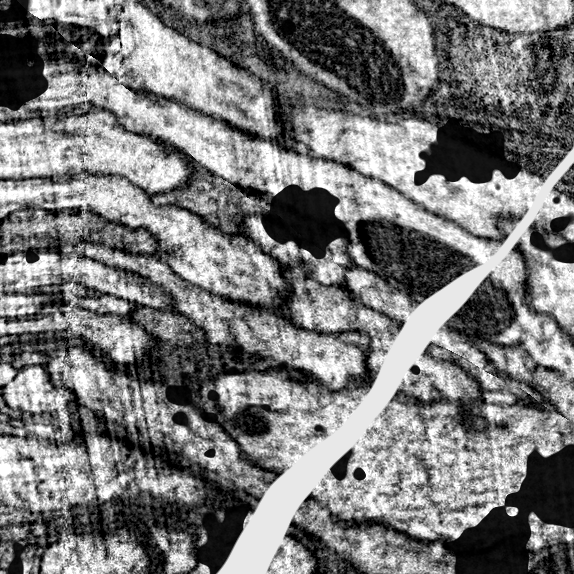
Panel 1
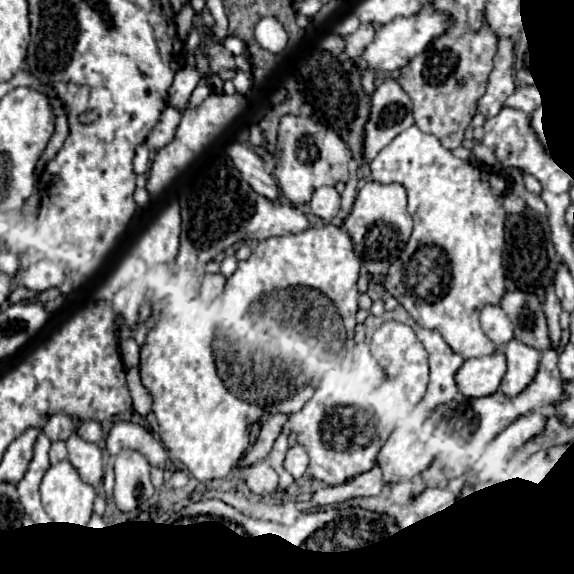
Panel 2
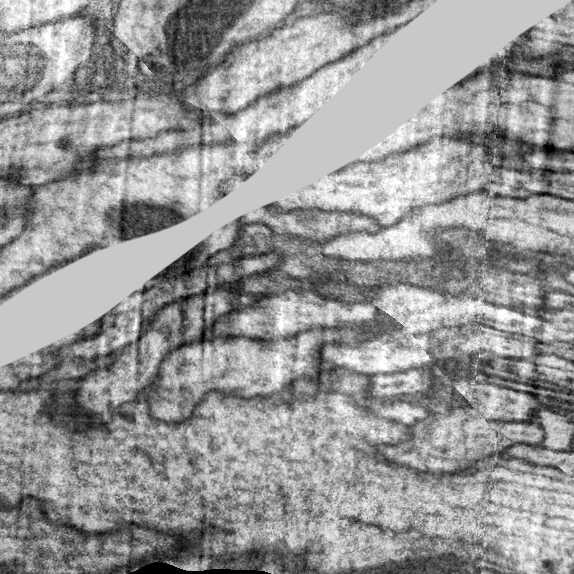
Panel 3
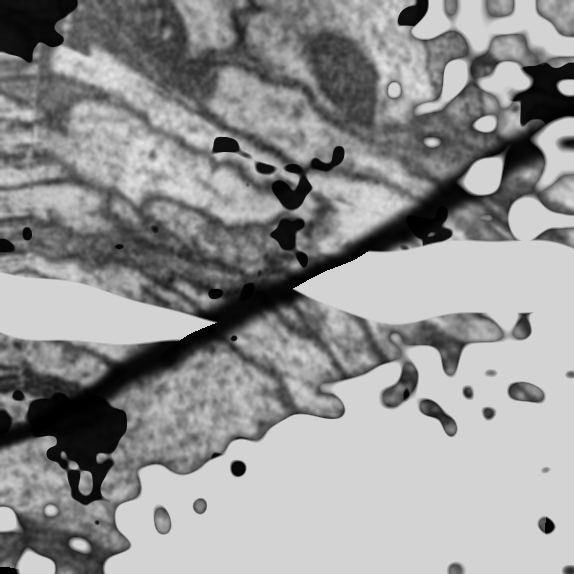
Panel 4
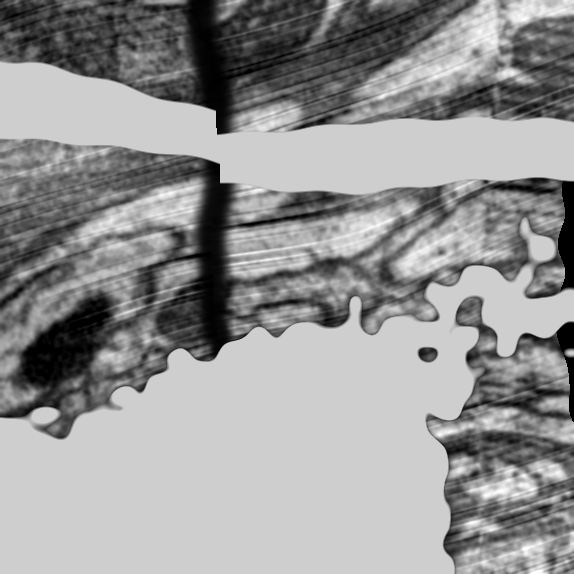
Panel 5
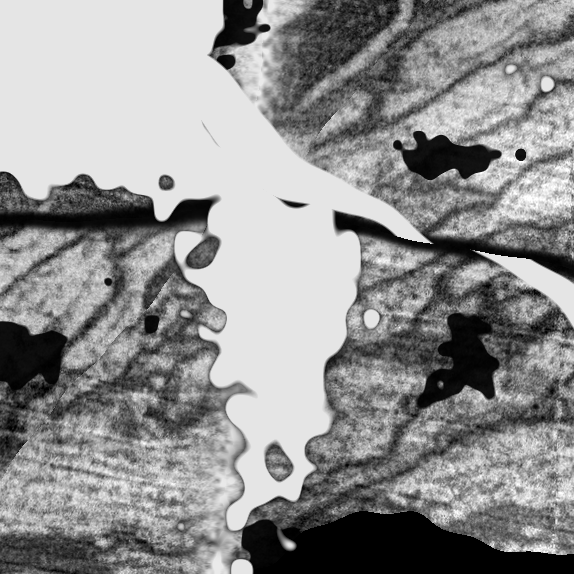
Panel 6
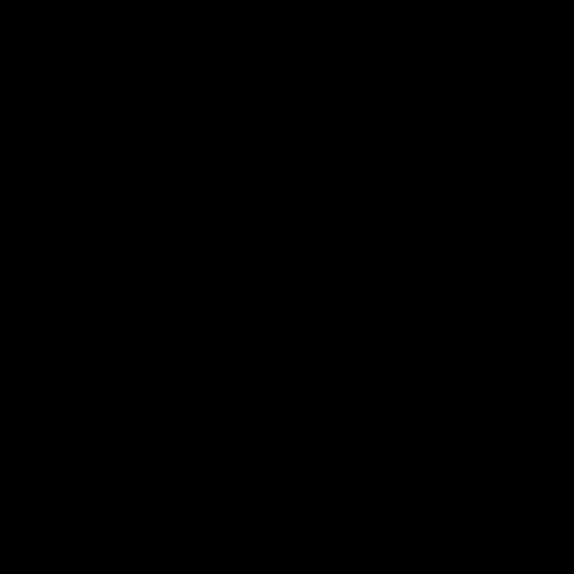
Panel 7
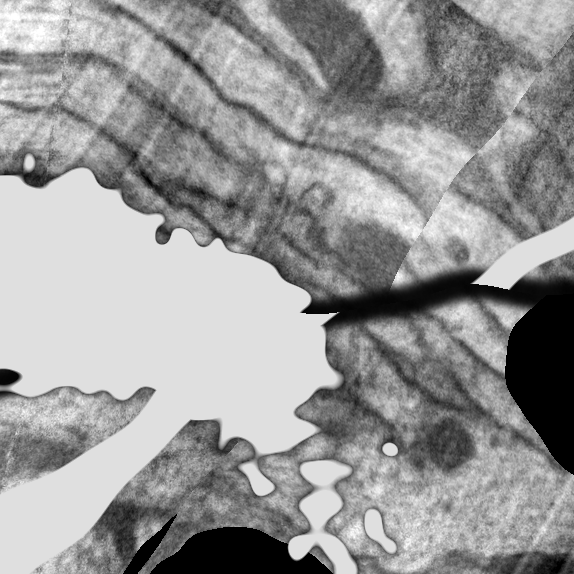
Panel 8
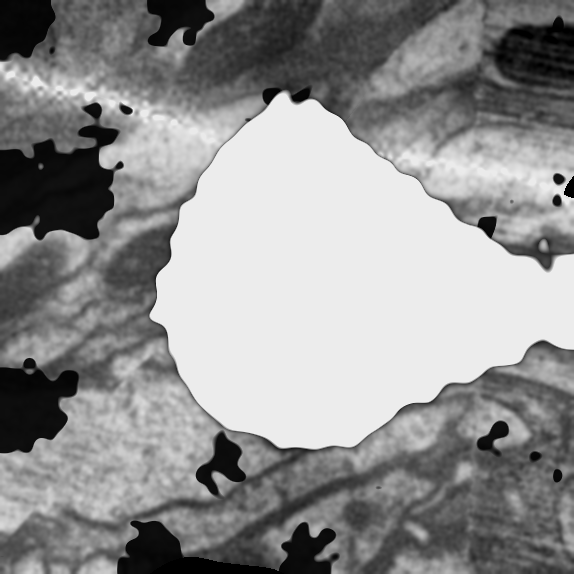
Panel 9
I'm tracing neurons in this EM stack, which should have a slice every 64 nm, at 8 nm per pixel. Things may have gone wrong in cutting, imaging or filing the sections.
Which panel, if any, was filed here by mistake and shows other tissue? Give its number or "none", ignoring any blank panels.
2

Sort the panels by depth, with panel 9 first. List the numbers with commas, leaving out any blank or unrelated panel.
9, 5, 1, 6, 8, 3, 4

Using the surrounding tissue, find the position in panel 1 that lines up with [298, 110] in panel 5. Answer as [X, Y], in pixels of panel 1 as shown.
[281, 100]

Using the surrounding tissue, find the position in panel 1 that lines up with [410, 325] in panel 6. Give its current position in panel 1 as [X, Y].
[219, 343]

